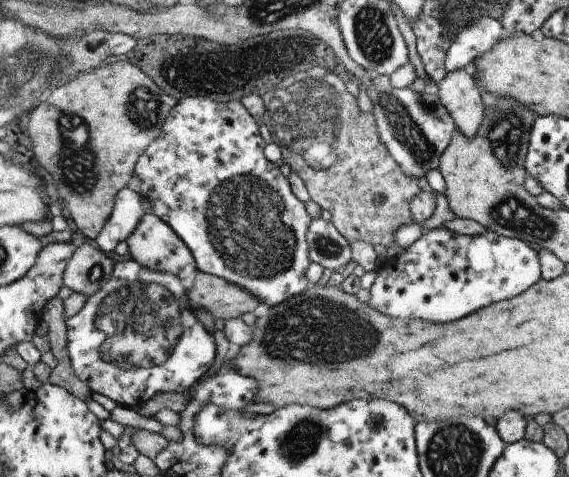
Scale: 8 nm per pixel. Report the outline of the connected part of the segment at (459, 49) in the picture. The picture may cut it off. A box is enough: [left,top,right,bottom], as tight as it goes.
[446,17,507,72]

